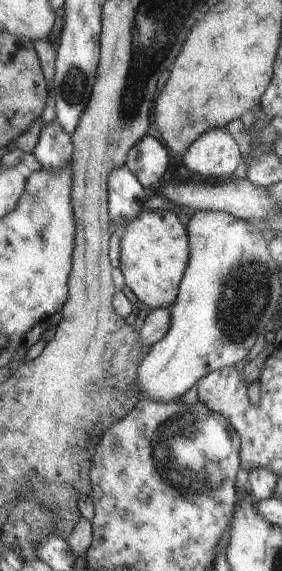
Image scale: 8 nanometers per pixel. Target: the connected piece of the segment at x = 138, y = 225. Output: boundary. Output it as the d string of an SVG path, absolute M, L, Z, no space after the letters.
M141 211L119 232L119 268L124 286L147 308L170 308L177 298L178 282L185 272L187 250L185 228L172 211Z

